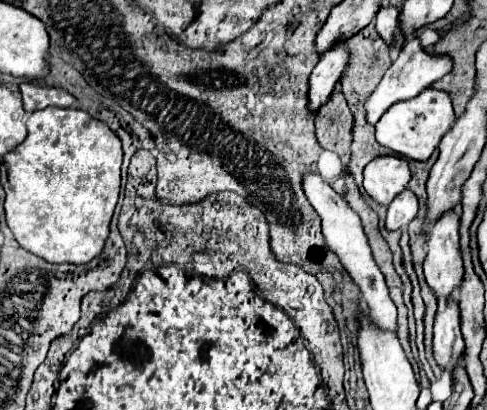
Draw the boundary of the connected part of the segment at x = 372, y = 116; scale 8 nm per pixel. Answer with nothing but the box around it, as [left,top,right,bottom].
[366,38,452,124]

